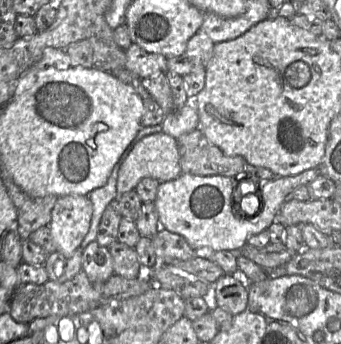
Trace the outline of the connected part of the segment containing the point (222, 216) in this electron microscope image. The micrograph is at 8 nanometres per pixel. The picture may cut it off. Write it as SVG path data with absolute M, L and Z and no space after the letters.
M315 168L295 176L275 177L269 181L249 182L257 183L257 195L260 198L259 212L253 217L244 217L243 212L241 212L240 216L238 212L238 199L241 200L245 196L242 189L246 189L249 184L242 184L242 181L237 189L236 186L239 182L234 178L218 175L196 176L182 173L174 180L159 184L157 196L153 203L158 212L160 227L182 236L196 251L196 256L205 256L204 254L212 254L221 250L238 252L247 245L249 237L267 230L276 221L281 206L289 199L289 194L294 189L302 185L309 185L319 175L319 169Z

